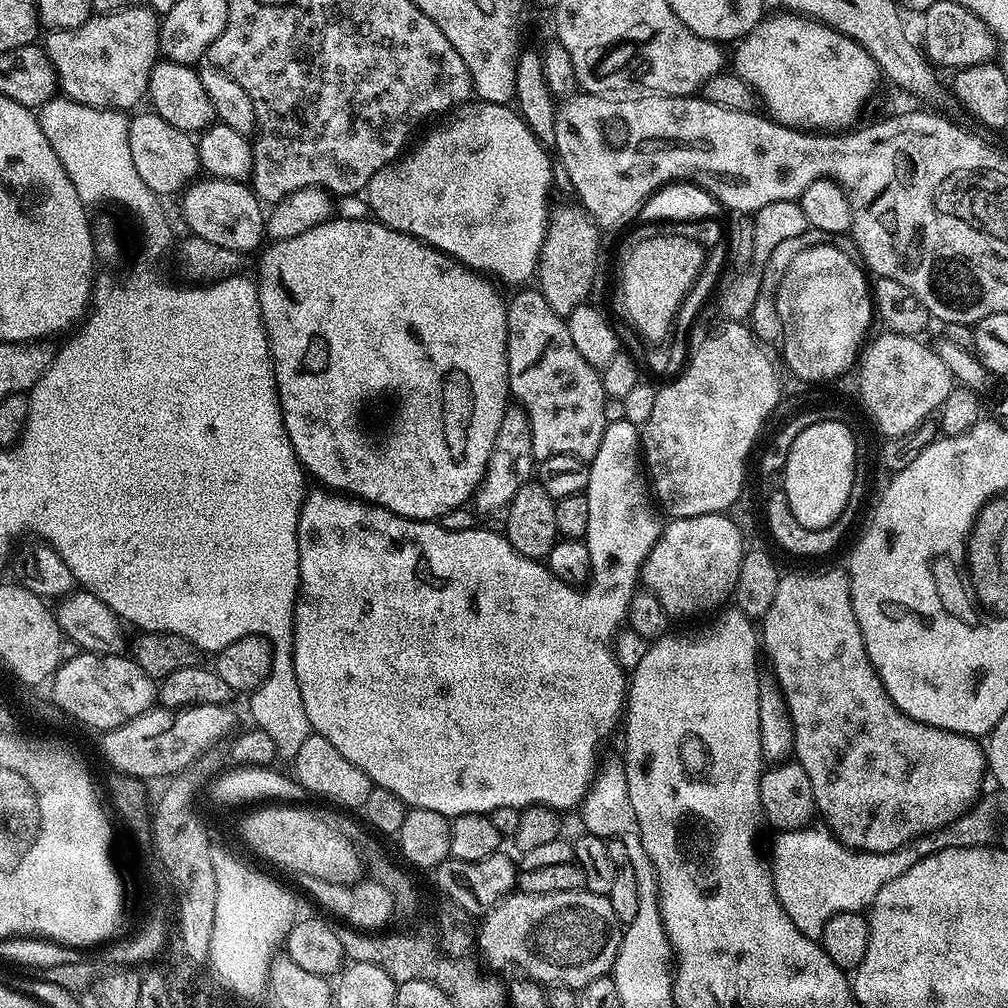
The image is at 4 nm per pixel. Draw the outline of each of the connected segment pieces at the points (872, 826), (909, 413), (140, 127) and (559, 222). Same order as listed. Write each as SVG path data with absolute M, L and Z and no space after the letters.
M843 567L832 568L829 572L816 572L813 576L799 576L792 572L781 575L778 582L778 591L774 593L774 602L770 602L770 610L762 617L762 648L768 651L772 659L772 666L776 674L775 681L784 699L788 701L788 709L792 715L794 726L794 760L806 770L810 778L810 786L814 790L814 802L817 813L822 817L823 823L829 832L841 840L847 848L856 852L897 852L898 849L911 845L913 842L945 828L958 817L965 816L981 799L980 787L986 780L986 752L979 739L963 736L950 730L942 730L934 726L926 726L914 718L910 718L890 698L882 678L877 674L876 668L866 654L866 646L862 638L862 630L858 626L858 618L854 614L850 582L847 571Z
M887 330L881 333L881 336L873 335L859 354L858 400L872 415L881 437L891 438L914 430L914 426L939 410L946 402L946 394L954 390L954 381L939 351L935 347L927 348L923 339Z
M154 111L139 112L128 122L130 158L134 158L134 170L138 170L138 178L142 178L142 182L146 182L146 186L150 186L157 197L183 193L202 172L196 140L189 133L170 126L170 122Z
M573 204L551 209L544 240L540 246L540 262L536 265L534 273L535 283L546 302L550 302L553 310L565 318L592 296L592 283L598 270L599 264L596 263L600 260L602 235L596 221L583 207Z

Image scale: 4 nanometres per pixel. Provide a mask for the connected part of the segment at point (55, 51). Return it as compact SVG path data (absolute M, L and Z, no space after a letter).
M141 6L139 8L127 8L121 12L106 12L103 14L94 14L90 19L86 21L82 26L78 26L74 30L58 30L57 32L49 31L48 37L43 37L42 47L47 52L50 62L54 66L56 71L56 82L59 91L63 93L67 99L78 102L79 104L85 104L86 106L94 106L95 108L114 108L117 110L129 110L128 108L135 109L141 99L142 101L148 95L148 83L150 82L150 74L154 70L154 66L158 63L158 57L160 56L160 21L161 17L157 13L153 12L151 8L147 6Z

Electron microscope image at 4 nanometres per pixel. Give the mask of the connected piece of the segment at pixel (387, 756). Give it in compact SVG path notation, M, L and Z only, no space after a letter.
M626 419L607 424L598 454L594 454L588 464L586 495L590 506L590 526L586 543L590 550L592 575L583 590L563 584L547 563L518 554L507 535L500 533L499 536L488 528L443 528L443 523L411 520L335 490L319 491L309 491L300 508L296 531L300 595L296 597L296 609L292 611L292 661L298 690L302 690L302 706L306 706L309 729L315 735L326 738L326 742L330 742L342 758L354 762L358 770L371 778L375 787L398 794L409 808L434 810L449 818L475 812L487 814L498 810L498 806L514 806L523 810L531 804L544 804L557 810L575 809L588 793L588 785L597 771L596 747L600 739L610 735L615 728L617 731L618 721L626 708L626 672L616 660L614 637L628 619L628 607L638 591L640 570L662 531L661 513L654 503L642 467L641 429Z

